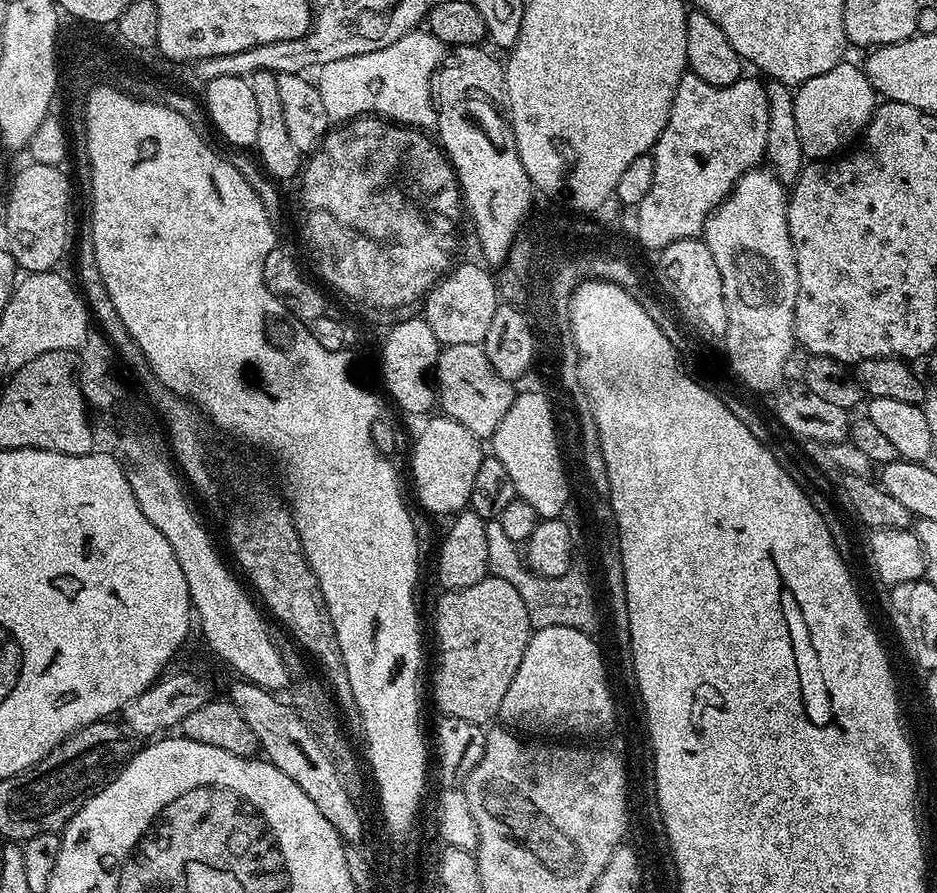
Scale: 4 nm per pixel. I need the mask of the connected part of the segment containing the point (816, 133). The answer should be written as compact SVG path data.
M842 62L834 66L834 70L826 70L826 74L818 74L818 78L810 78L805 84L799 85L794 92L794 122L798 125L798 138L802 141L802 150L809 161L835 157L843 153L844 148L852 139L859 137L867 128L872 113L878 103L877 89L868 81L868 75L859 63Z

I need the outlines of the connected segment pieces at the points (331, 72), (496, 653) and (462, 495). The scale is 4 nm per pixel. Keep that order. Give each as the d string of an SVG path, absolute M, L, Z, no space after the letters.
M413 30L398 38L398 42L390 42L390 46L382 46L382 50L374 50L370 54L358 54L354 58L338 58L338 62L319 65L320 77L314 83L322 94L322 103L326 105L329 121L347 122L357 116L375 114L387 118L399 125L411 126L414 129L435 129L438 124L438 112L432 109L434 100L434 84L432 76L437 75L441 67L446 46L438 38L434 38L427 30Z
M491 574L475 586L445 591L443 595L436 604L436 648L440 653L436 656L436 673L432 676L432 696L443 715L484 726L491 716L499 713L502 698L514 674L518 674L522 654L526 654L528 640L534 631L526 614L526 602L522 602L522 594L518 594L510 582Z
M436 414L428 422L412 448L412 480L416 483L416 496L428 512L437 512L440 516L447 512L456 514L469 507L474 477L478 475L478 466L484 461L486 452L480 449L481 437L466 430L466 426L457 420Z

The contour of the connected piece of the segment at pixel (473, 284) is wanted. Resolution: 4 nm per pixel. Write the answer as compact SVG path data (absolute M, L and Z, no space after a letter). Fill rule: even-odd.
M471 262L466 268L461 268L460 272L456 272L451 280L442 280L440 282L441 288L433 293L432 300L429 300L428 313L423 319L427 321L430 330L434 330L434 338L438 338L441 346L449 344L483 345L486 330L490 326L490 321L494 319L494 310L498 307L498 299L496 300L496 286L498 287L498 284L496 280L492 281L492 276L487 271L491 272L487 267Z

